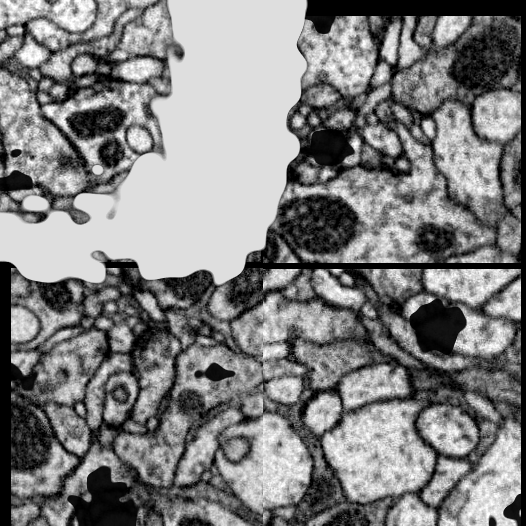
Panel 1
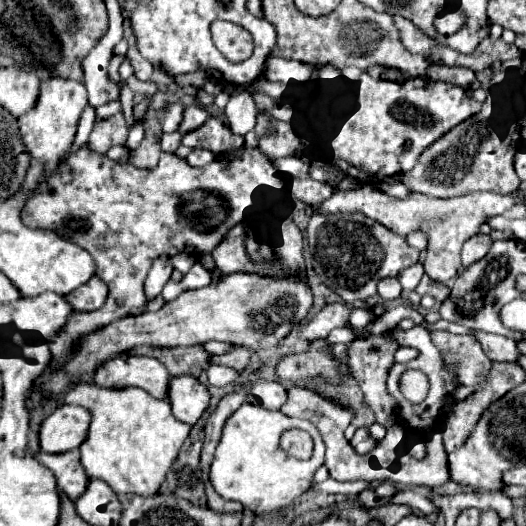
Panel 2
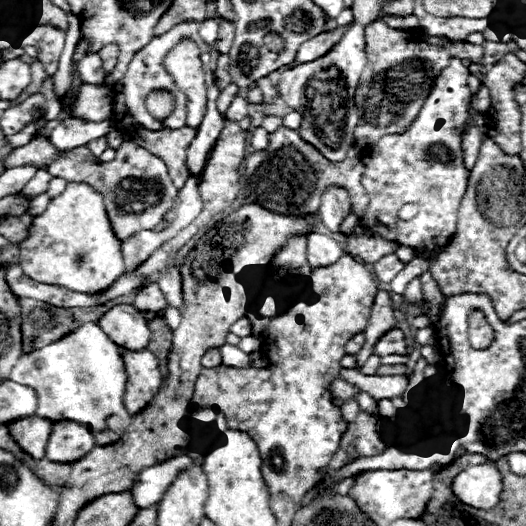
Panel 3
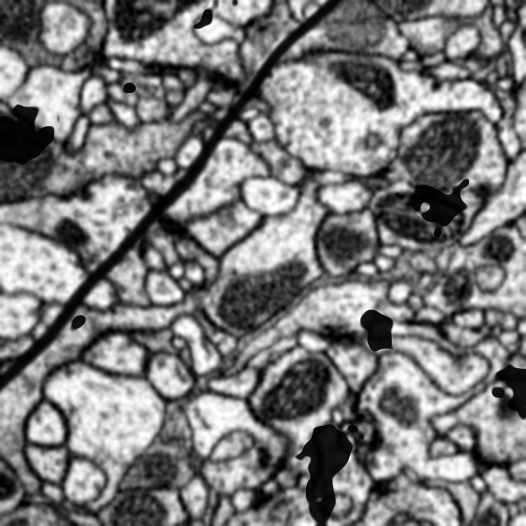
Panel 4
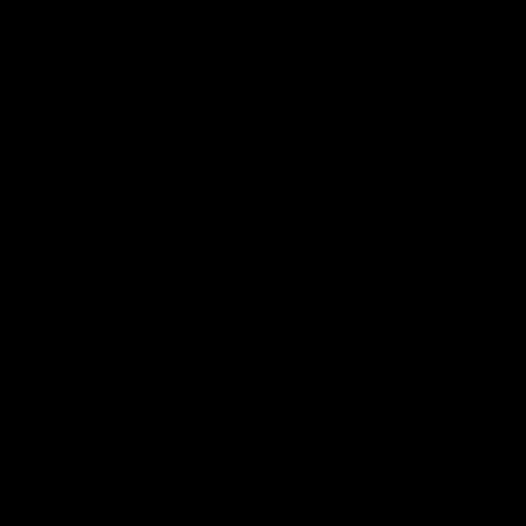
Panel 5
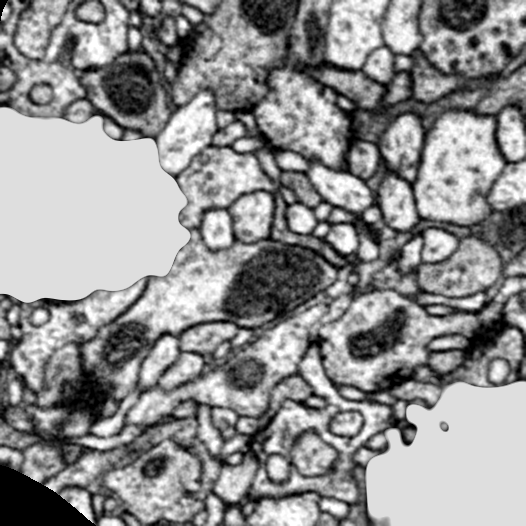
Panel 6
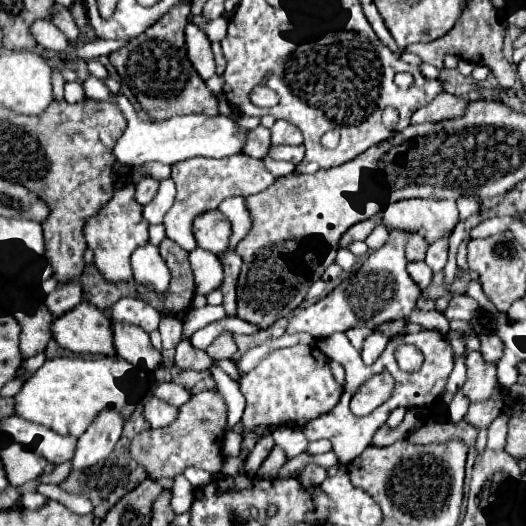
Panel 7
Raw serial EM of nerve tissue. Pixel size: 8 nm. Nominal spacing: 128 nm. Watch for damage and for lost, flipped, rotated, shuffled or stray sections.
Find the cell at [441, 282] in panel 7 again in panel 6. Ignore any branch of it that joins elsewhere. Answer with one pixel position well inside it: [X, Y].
[211, 470]

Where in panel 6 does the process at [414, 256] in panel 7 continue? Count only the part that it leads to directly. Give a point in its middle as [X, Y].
[188, 407]

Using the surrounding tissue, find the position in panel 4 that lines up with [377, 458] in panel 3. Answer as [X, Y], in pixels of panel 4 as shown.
[92, 132]

